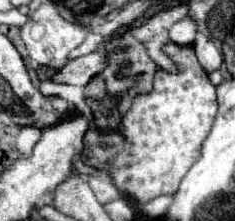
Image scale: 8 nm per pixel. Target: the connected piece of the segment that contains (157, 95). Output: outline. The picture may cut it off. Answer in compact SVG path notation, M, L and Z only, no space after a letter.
M165 43L163 51L173 59L177 73L169 73L165 69L159 69L153 77L153 91L147 95L135 95L131 109L121 117L121 125L115 131L99 131L99 129L87 129L83 137L83 153L81 161L93 169L109 169L111 171L111 183L131 195L137 203L147 203L159 195L171 195L177 191L181 179L191 169L191 165L199 159L201 145L205 137L211 131L213 119L217 115L217 95L215 85L211 85L207 71L199 65L195 57L193 45L177 45L177 43Z

